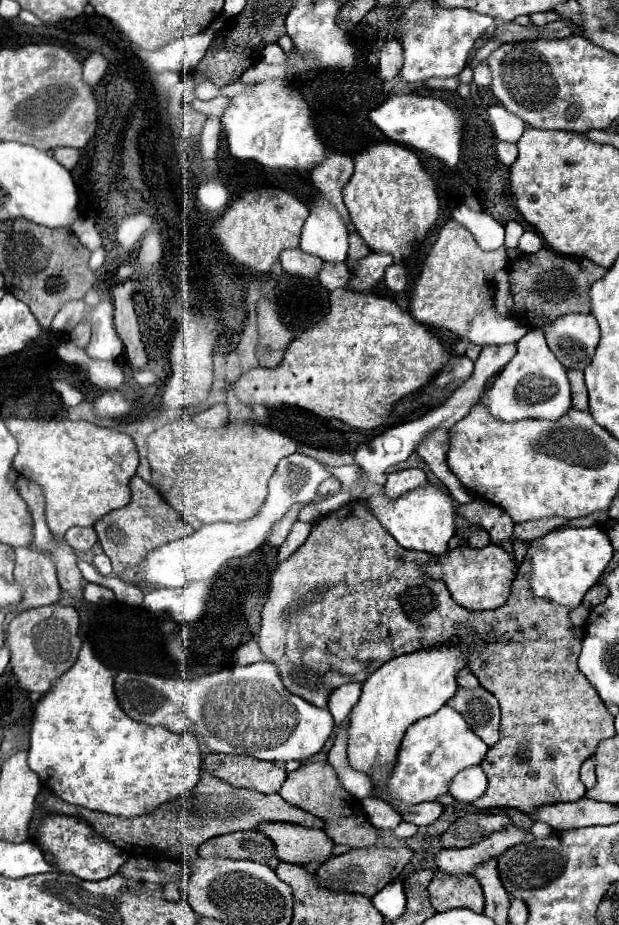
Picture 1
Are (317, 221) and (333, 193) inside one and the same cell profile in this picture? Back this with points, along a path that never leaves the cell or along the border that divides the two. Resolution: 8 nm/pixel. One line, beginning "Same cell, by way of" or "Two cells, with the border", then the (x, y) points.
Two cells, with the border (316, 190), (321, 191), (329, 199), (332, 206), (338, 211), (338, 214), (341, 214), (341, 217), (345, 220), (346, 226), (350, 228)

